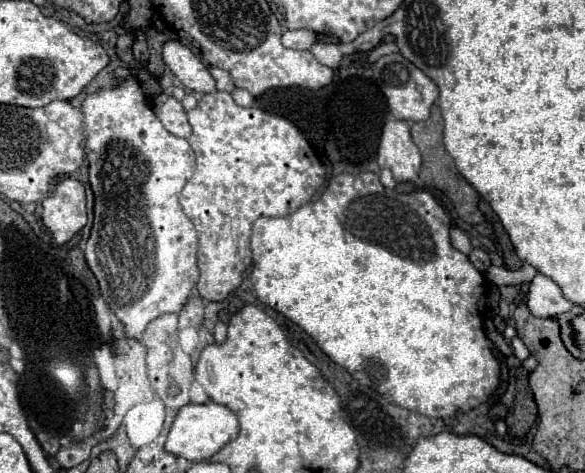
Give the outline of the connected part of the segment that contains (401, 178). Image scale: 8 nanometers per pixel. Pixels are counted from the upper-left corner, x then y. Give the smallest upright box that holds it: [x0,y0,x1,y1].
[377,120,421,182]

